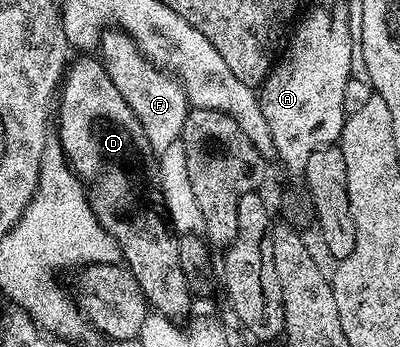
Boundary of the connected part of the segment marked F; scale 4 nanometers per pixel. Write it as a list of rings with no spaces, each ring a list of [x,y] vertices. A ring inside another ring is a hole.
[[[105,32],[100,40],[98,52],[106,74],[110,74],[110,82],[114,82],[114,87],[122,93],[122,98],[126,98],[126,106],[134,110],[134,118],[138,118],[146,134],[146,142],[150,142],[153,152],[159,154],[170,150],[180,138],[182,126],[190,111],[188,98],[179,80],[172,73],[150,63],[140,47],[125,32]]]

